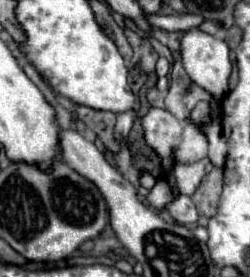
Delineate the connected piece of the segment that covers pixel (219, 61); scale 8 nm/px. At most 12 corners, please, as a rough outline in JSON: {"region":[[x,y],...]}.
{"region":[[199,29],[181,39],[191,81],[221,101],[233,65],[225,41]]}

